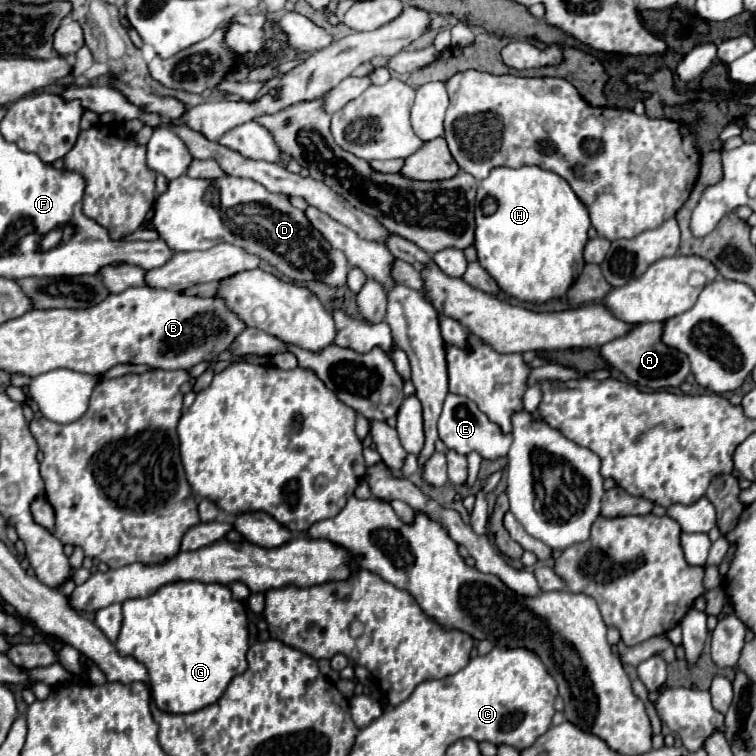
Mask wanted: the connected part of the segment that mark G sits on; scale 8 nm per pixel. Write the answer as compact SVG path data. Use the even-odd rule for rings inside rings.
M200 581L170 583L150 597L124 601L122 611L124 621L120 629L120 641L116 641L116 649L120 655L132 655L136 661L146 665L152 685L152 697L156 705L166 713L192 713L216 703L226 691L232 677L248 669L248 615L244 603L232 597L228 585Z

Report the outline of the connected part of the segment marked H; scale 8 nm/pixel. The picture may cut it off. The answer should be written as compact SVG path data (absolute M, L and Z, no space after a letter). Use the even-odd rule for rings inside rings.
M526 165L526 167L518 167L518 169L510 169L510 167L500 167L494 169L486 179L482 179L478 183L478 195L476 195L476 233L474 233L474 247L478 251L478 261L480 265L490 273L490 277L498 283L498 287L510 295L516 297L518 301L524 303L548 303L550 299L560 299L568 293L568 289L574 285L574 281L578 279L578 275L584 269L584 245L588 243L588 229L590 229L590 215L586 205L580 201L580 197L572 191L572 187L568 185L568 181L564 181L560 175L534 167L534 165Z

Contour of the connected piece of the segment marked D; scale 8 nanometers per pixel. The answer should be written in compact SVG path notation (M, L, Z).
M180 175L168 181L164 193L156 195L152 211L154 215L144 227L154 229L174 253L210 249L216 243L228 241L266 259L294 281L320 279L332 287L346 283L350 267L344 253L328 245L322 233L304 217L304 211L288 203L286 195L268 193L264 185L252 179L224 175L210 181Z

